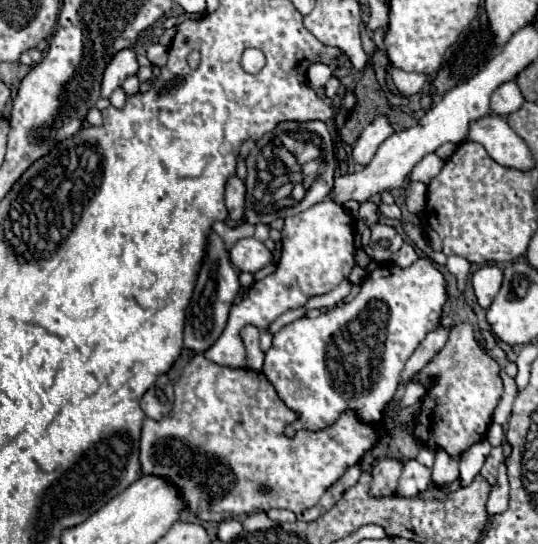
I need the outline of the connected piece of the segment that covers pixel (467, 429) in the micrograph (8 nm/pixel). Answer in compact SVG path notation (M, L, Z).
M457 324L453 326L445 348L417 374L415 380L425 380L429 376L433 376L433 384L423 398L417 416L417 438L431 450L441 448L459 458L465 448L479 442L487 432L493 410L503 394L499 364L491 360L475 340L471 324Z

